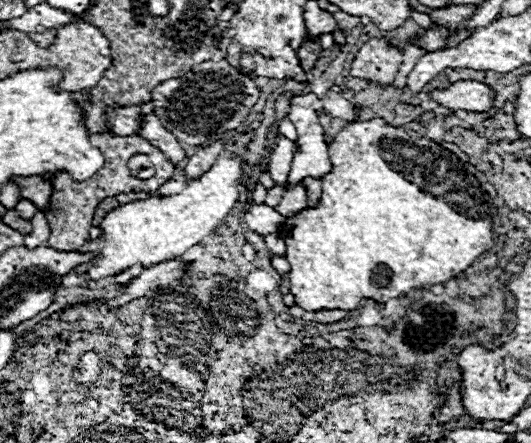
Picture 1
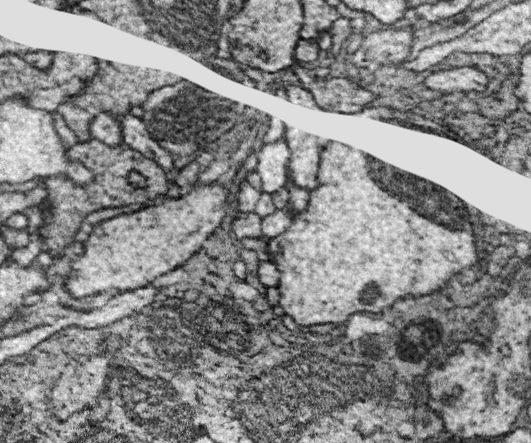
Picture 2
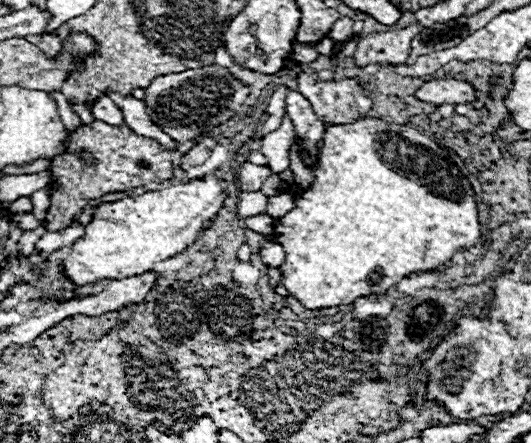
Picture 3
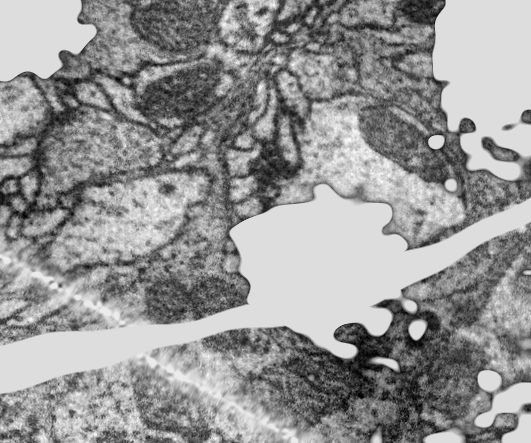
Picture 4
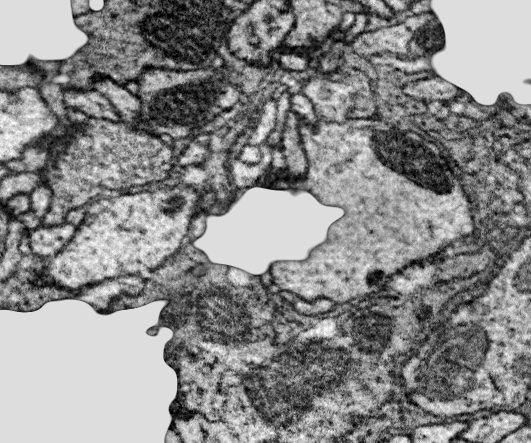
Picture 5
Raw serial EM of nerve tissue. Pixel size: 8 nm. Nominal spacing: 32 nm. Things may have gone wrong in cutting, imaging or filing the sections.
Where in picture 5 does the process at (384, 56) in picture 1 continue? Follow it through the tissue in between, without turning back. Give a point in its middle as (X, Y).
(396, 40)

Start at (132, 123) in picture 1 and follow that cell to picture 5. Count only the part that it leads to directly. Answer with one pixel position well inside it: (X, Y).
(92, 103)

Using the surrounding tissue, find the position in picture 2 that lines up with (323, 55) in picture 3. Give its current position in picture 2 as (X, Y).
(324, 52)

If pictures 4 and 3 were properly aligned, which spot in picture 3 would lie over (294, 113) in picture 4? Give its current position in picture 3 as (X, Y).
(306, 132)

